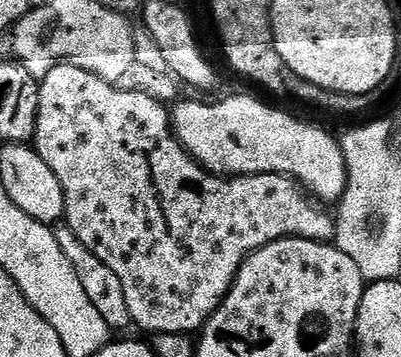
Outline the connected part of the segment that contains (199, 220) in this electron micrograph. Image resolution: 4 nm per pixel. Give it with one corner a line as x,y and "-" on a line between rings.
69,61
59,62
40,81
38,88
40,108
32,145
44,160
44,164
48,164
52,172
56,172
56,180
60,180
60,188
64,188
65,225
76,234
76,238
84,244
85,248
88,248
88,251
95,254
97,260
103,261
116,274
121,287
124,288
124,298
127,301
128,312
131,314
131,323
135,327
138,325
140,329
147,330
150,336
193,335
193,330
194,333
201,331
206,321
213,317
222,303
226,301
230,289
234,287
234,281
238,279
244,260
250,254
255,254
269,242
275,242
281,238
303,238
313,242
328,243
335,241
334,218
326,211
329,209
315,204
311,195
303,190
293,178
284,174
247,174
227,180
225,177
210,173
179,144
172,129
172,114
169,109
165,110
152,95
145,94
142,90
118,89
122,88
115,88
91,71
82,70
81,67

